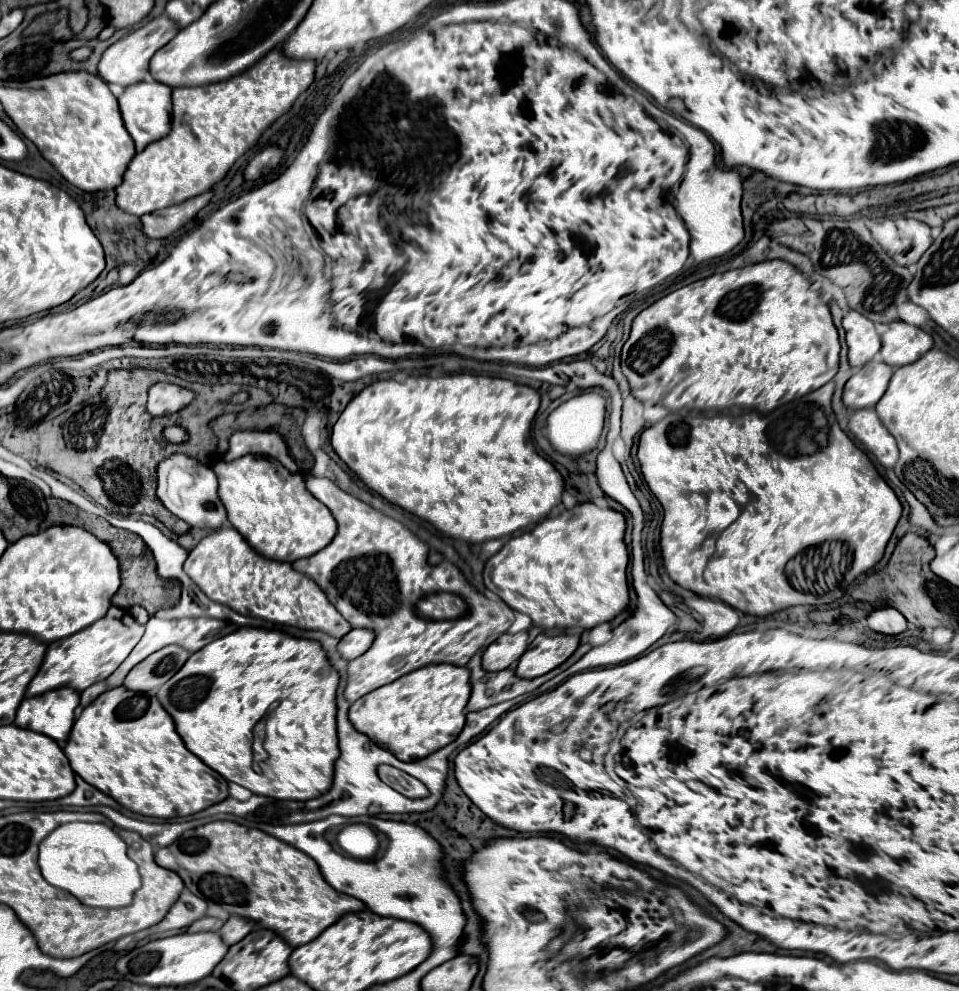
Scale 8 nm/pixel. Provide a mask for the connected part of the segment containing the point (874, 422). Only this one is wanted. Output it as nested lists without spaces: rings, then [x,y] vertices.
[[[874,409],[854,411],[848,423],[850,433],[880,461],[882,467],[894,467],[898,461],[898,445],[882,425]]]

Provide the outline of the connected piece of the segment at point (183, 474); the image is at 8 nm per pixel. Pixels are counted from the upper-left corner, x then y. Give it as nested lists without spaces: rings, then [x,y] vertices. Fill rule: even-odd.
[[[172,455],[158,465],[158,497],[168,511],[184,519],[190,527],[220,529],[226,523],[226,509],[218,497],[218,481],[210,465],[204,465],[186,455]]]

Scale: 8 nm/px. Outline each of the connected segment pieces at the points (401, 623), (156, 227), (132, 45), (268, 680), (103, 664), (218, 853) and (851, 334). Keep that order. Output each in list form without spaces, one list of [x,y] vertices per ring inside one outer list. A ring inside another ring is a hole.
[[[308,475],[306,487],[318,501],[322,501],[332,511],[334,519],[338,521],[338,533],[332,539],[332,543],[326,545],[322,551],[318,551],[306,559],[294,561],[292,567],[296,571],[312,577],[312,581],[316,581],[320,585],[320,589],[330,599],[330,603],[342,613],[342,617],[346,621],[350,621],[352,627],[370,627],[376,633],[372,647],[364,655],[360,655],[348,663],[348,687],[344,691],[344,697],[348,697],[350,703],[354,703],[356,699],[364,697],[366,693],[370,693],[386,683],[392,683],[398,677],[402,677],[414,669],[420,669],[428,663],[466,665],[478,649],[482,649],[484,645],[490,643],[488,639],[500,637],[514,623],[514,611],[508,605],[504,605],[504,601],[500,601],[493,594],[484,594],[477,590],[474,584],[482,582],[480,574],[473,574],[474,581],[470,583],[462,575],[462,570],[458,569],[456,565],[452,565],[450,561],[442,561],[436,567],[428,565],[426,555],[428,555],[430,547],[422,539],[418,539],[408,527],[404,527],[400,521],[372,509],[364,501],[348,495],[346,491],[342,491],[328,479],[318,479],[318,477]],[[440,591],[450,591],[450,593],[463,597],[469,607],[468,615],[464,615],[460,619],[452,619],[452,621],[426,621],[426,619],[418,617],[414,611],[416,601],[422,599],[424,595],[440,593]]]
[[[206,191],[206,193],[192,197],[180,205],[164,207],[164,209],[158,209],[156,213],[144,215],[140,219],[142,233],[146,237],[152,237],[152,239],[164,239],[164,237],[172,235],[174,231],[184,227],[210,201],[210,197],[212,197],[212,191]]]
[[[166,15],[154,17],[152,21],[148,21],[146,25],[138,27],[134,33],[130,33],[128,37],[120,39],[118,43],[114,43],[112,47],[106,49],[106,53],[102,55],[100,65],[98,65],[100,77],[102,77],[104,81],[108,81],[108,83],[116,83],[116,85],[122,85],[122,87],[140,83],[140,81],[144,81],[144,79],[152,79],[152,77],[150,77],[150,59],[152,59],[154,53],[156,53],[158,49],[162,49],[178,31],[180,31],[180,27],[178,27],[172,19],[168,19]]]
[[[240,627],[236,629],[234,633],[230,635],[224,635],[212,643],[208,643],[206,647],[203,647],[194,653],[186,663],[184,667],[172,677],[168,679],[160,689],[158,689],[158,699],[162,703],[162,707],[172,715],[174,723],[176,723],[176,731],[178,735],[182,737],[184,745],[198,757],[202,759],[210,769],[214,769],[216,773],[220,773],[226,781],[232,781],[232,783],[238,783],[246,789],[250,789],[254,795],[266,795],[266,797],[272,797],[272,799],[294,799],[294,801],[306,801],[306,799],[314,799],[314,797],[320,797],[322,793],[326,793],[332,785],[332,775],[334,775],[334,761],[338,759],[340,751],[338,751],[338,735],[336,735],[336,689],[338,689],[338,683],[340,683],[340,675],[338,671],[330,665],[330,661],[326,659],[326,653],[324,649],[320,647],[318,641],[310,641],[310,639],[294,639],[294,637],[288,637],[280,631],[268,631],[268,629],[256,629],[256,627]],[[278,701],[278,707],[273,711],[270,711],[268,715],[268,727],[266,727],[266,739],[264,739],[264,748],[269,754],[266,761],[260,763],[263,774],[254,773],[252,765],[250,765],[250,749],[246,749],[246,743],[250,741],[252,737],[252,729],[256,725],[256,721],[260,717],[266,715],[266,711],[270,709],[270,705]]]
[[[112,605],[108,609],[108,613],[102,619],[98,619],[96,623],[92,623],[90,627],[48,645],[44,663],[42,663],[40,671],[36,673],[34,681],[28,685],[26,697],[42,695],[42,693],[58,689],[58,687],[72,687],[80,693],[86,687],[90,687],[98,681],[104,681],[130,655],[130,651],[136,647],[136,643],[142,639],[142,635],[144,635],[144,627],[128,611]]]
[[[212,821],[212,823],[200,825],[200,827],[196,827],[196,829],[190,829],[190,831],[182,833],[172,845],[158,849],[156,855],[154,855],[154,859],[156,859],[156,863],[158,863],[160,867],[170,869],[170,871],[174,871],[176,875],[180,875],[180,879],[184,881],[184,885],[186,885],[194,895],[198,895],[198,897],[202,895],[204,899],[214,901],[214,903],[218,901],[218,905],[222,905],[228,913],[236,913],[236,915],[240,915],[240,917],[252,919],[252,921],[256,921],[260,927],[264,927],[264,929],[268,927],[268,929],[272,929],[274,933],[280,933],[280,935],[284,937],[284,941],[288,941],[290,947],[300,947],[300,945],[310,943],[310,941],[316,939],[324,929],[328,929],[332,923],[336,923],[344,913],[352,913],[352,911],[362,911],[362,909],[364,909],[364,903],[362,903],[360,899],[354,899],[354,897],[350,897],[350,895],[344,895],[344,893],[338,893],[336,889],[332,889],[332,887],[324,881],[324,877],[322,877],[322,873],[320,873],[320,869],[318,869],[318,865],[316,865],[316,861],[314,861],[312,857],[308,857],[306,853],[294,849],[294,847],[288,845],[288,843],[282,843],[280,839],[276,839],[276,837],[272,837],[272,835],[260,831],[260,829],[250,829],[250,827],[238,825],[238,823],[234,823],[234,821]]]
[[[850,311],[844,321],[846,343],[848,343],[848,361],[854,369],[866,365],[882,347],[880,335],[876,333],[876,325],[858,311]]]

